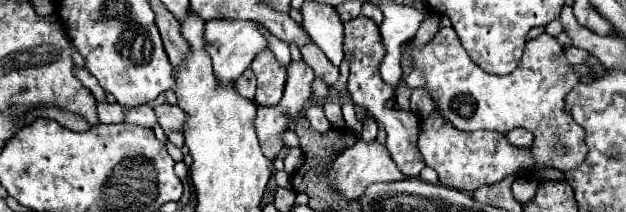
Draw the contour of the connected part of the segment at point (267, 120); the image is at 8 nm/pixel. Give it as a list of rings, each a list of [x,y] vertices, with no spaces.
[[[291,62],[287,66],[287,84],[285,84],[285,94],[281,98],[281,102],[277,106],[259,106],[257,108],[257,116],[253,120],[261,148],[265,158],[269,158],[271,162],[277,158],[277,154],[281,152],[283,144],[283,134],[289,130],[289,124],[301,116],[305,102],[311,98],[311,82],[313,82],[313,70],[305,64],[305,62]]]

